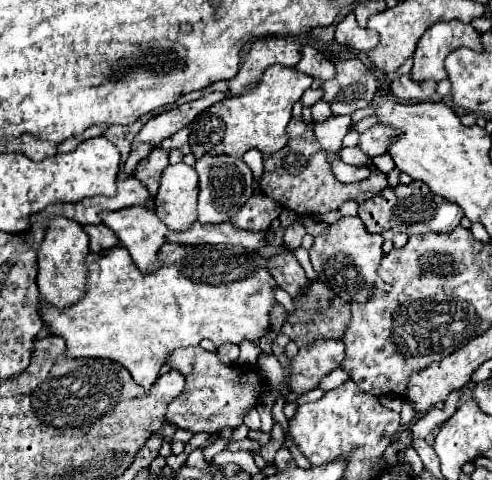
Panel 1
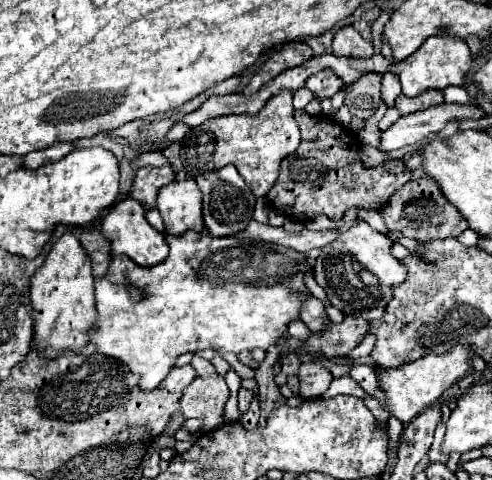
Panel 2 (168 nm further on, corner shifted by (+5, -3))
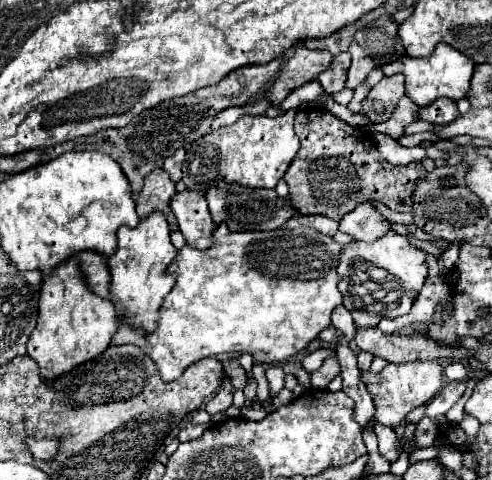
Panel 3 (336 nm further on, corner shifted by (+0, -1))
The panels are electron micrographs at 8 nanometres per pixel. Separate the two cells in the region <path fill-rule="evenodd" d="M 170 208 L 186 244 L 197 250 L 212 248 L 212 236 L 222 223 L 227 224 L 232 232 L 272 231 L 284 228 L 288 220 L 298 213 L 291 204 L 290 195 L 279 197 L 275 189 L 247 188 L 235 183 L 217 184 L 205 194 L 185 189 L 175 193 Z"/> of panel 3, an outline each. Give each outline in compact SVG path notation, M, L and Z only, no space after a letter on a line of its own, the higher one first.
M220 183L205 194L206 202L216 224L227 224L232 232L272 231L284 228L297 210L291 204L290 195L279 197L275 189L247 188L235 183Z
M185 189L175 193L170 208L187 245L197 250L212 248L212 236L218 224L213 220L202 192Z

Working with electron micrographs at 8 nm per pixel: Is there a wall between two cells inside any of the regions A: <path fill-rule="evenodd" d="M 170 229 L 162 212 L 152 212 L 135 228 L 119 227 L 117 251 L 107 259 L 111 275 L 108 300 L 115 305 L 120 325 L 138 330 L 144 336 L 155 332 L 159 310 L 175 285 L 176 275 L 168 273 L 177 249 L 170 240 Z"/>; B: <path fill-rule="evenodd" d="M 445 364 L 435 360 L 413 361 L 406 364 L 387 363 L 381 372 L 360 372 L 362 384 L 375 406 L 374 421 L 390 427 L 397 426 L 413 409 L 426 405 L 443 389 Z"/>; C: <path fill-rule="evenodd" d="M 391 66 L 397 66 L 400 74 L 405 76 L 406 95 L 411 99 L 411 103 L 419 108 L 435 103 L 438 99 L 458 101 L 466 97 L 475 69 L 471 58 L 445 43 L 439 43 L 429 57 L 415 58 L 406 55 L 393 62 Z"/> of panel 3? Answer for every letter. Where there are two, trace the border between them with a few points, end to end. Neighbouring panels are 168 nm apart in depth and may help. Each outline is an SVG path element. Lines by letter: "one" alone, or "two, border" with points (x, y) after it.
A: one
B: one
C: one

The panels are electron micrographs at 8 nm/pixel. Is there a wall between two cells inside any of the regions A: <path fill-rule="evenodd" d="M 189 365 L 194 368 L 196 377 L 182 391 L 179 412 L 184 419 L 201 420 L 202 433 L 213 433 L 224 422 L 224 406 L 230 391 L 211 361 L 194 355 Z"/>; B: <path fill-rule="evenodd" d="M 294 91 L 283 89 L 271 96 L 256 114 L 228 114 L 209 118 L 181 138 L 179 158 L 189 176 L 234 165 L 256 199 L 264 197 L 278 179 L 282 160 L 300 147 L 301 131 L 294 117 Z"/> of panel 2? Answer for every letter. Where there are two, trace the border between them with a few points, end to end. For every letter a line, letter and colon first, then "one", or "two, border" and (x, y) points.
A: one
B: one

